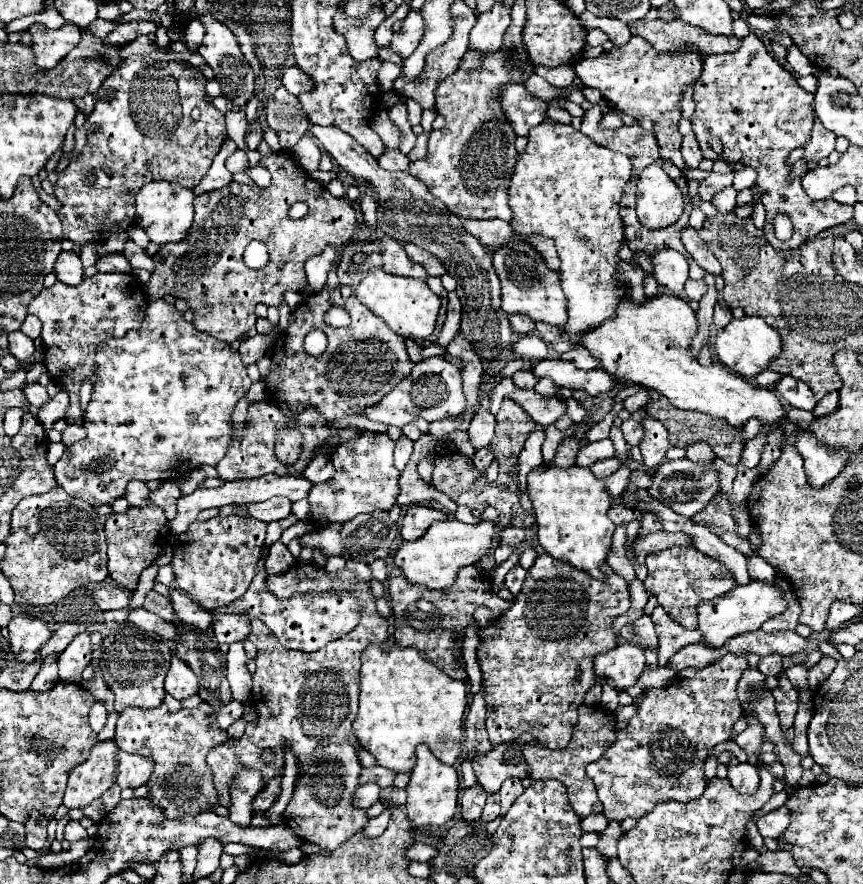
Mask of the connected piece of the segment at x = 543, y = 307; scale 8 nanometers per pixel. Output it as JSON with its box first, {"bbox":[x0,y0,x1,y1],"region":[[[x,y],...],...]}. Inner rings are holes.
{"bbox":[493,241,567,333],"region":[[[515,241],[501,245],[493,251],[493,265],[501,279],[501,301],[505,313],[523,313],[533,321],[553,325],[559,333],[565,333],[567,325],[567,299],[561,289],[559,273],[551,271],[541,253],[529,241]]]}

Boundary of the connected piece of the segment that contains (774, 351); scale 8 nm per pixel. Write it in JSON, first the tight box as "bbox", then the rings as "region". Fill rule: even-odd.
{"bbox":[711,317,781,377],"region":[[[745,317],[745,319],[731,319],[731,323],[713,337],[711,347],[721,365],[739,373],[741,377],[753,377],[763,369],[767,369],[767,363],[779,355],[781,339],[779,333],[773,327],[769,327],[761,317]]]}

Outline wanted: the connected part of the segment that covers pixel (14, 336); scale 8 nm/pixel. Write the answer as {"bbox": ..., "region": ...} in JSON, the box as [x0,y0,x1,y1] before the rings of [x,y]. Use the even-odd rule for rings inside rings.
{"bbox":[9,331,35,361],"region":[[[15,331],[9,337],[9,349],[11,349],[13,357],[17,357],[19,361],[27,361],[35,353],[35,343],[27,335],[23,335],[21,331]]]}

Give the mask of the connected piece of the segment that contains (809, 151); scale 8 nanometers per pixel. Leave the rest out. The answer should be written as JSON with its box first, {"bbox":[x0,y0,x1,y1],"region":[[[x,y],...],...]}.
{"bbox":[803,117,837,163],"region":[[[815,117],[811,141],[807,141],[807,145],[803,147],[803,159],[809,163],[809,161],[821,161],[829,157],[831,151],[835,149],[835,141],[837,141],[835,133],[827,131],[819,121],[819,117]]]}

